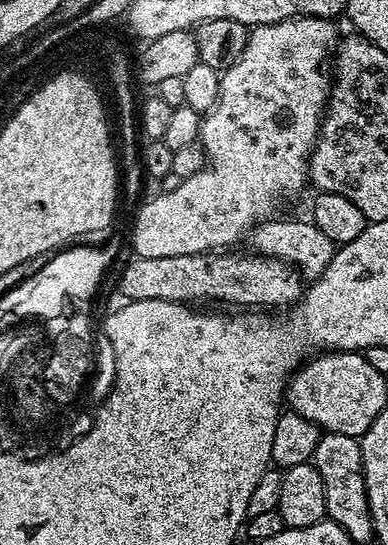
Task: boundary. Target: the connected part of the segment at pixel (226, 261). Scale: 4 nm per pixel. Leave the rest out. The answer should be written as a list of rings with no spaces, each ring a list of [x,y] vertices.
[[[208,251],[205,253],[194,253],[193,255],[179,255],[179,256],[166,256],[164,258],[148,258],[148,257],[136,257],[130,258],[130,262],[124,267],[120,277],[119,281],[117,283],[117,287],[120,291],[120,293],[124,296],[123,299],[127,301],[144,301],[145,299],[157,299],[161,298],[163,301],[178,301],[180,303],[199,303],[195,301],[224,301],[227,305],[279,305],[282,302],[285,303],[285,305],[294,303],[299,300],[300,297],[303,295],[303,291],[305,288],[305,282],[302,277],[299,275],[298,269],[295,268],[293,265],[287,265],[283,261],[278,261],[275,257],[263,257],[259,253],[256,253],[254,251],[246,251],[247,253],[231,253],[235,251]]]

